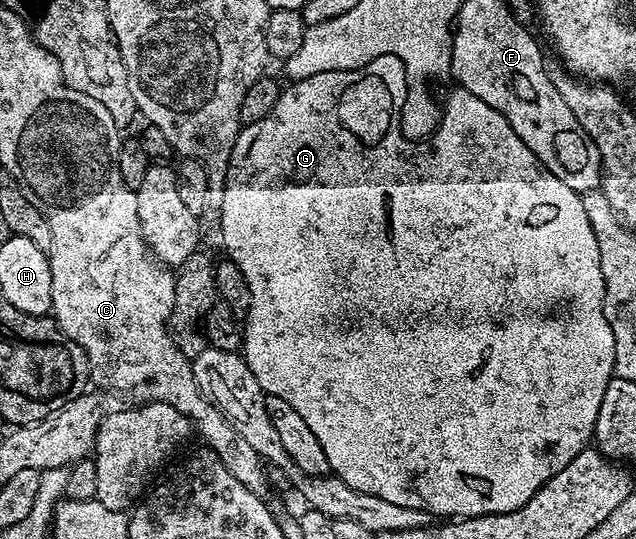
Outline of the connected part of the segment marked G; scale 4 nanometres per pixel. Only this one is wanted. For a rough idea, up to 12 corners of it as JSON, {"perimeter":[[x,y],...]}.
{"perimeter":[[246,124],[241,354],[353,489],[523,507],[615,373],[582,194]]}

